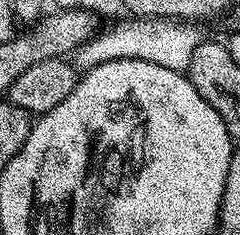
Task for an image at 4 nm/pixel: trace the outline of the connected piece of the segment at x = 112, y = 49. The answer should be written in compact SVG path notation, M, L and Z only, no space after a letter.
M130 17L125 20L115 29L103 28L94 34L91 41L86 41L79 49L74 50L74 68L85 71L116 59L144 59L144 63L156 63L159 67L168 67L168 71L181 73L188 67L188 63L192 63L196 47L204 40L203 34L198 34L193 24L177 19Z

